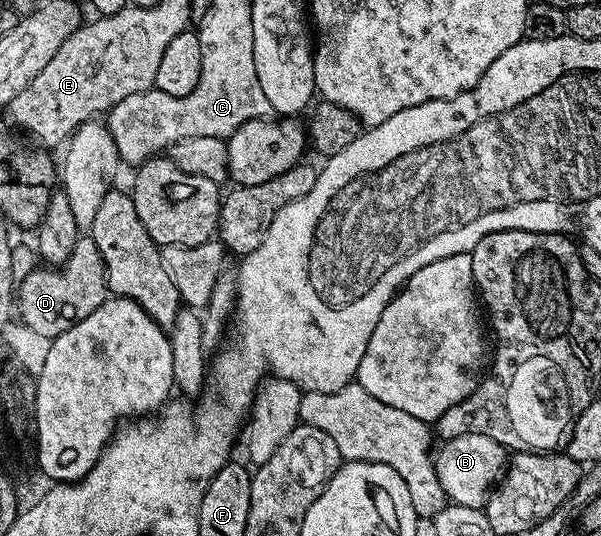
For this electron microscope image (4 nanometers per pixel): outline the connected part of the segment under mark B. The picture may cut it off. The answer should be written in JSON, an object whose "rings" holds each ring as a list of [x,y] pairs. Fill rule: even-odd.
{"rings":[[[469,434],[445,439],[442,447],[433,451],[434,471],[440,480],[440,488],[453,505],[483,509],[492,487],[508,465],[508,451],[492,436]]]}

